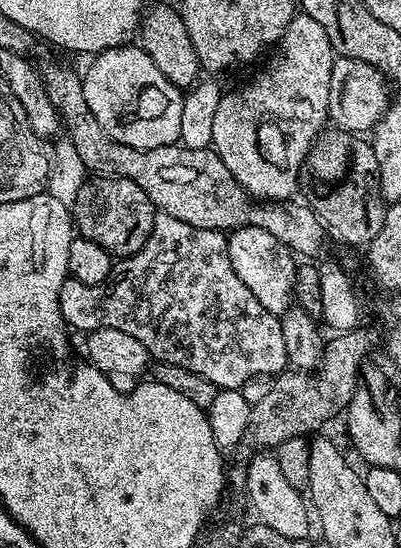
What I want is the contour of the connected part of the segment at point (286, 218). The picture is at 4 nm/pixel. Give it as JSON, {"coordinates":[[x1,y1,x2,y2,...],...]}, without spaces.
{"coordinates":[[49,62,40,67,39,73,47,96,61,119,64,137,75,144,75,152,79,152,90,175,126,178,131,180,131,184,139,184,160,213,175,216,175,220,183,220,195,228,232,232,239,226,258,226,271,232,275,240,288,246,297,256,317,254,324,248,327,231,312,206,300,206,297,200,254,200,213,148,200,150,182,144,146,150,127,148,127,144,111,140,111,136,99,128,99,120,91,116,91,108,87,108,87,100,83,96,83,78,78,71,76,74,57,62]]}

